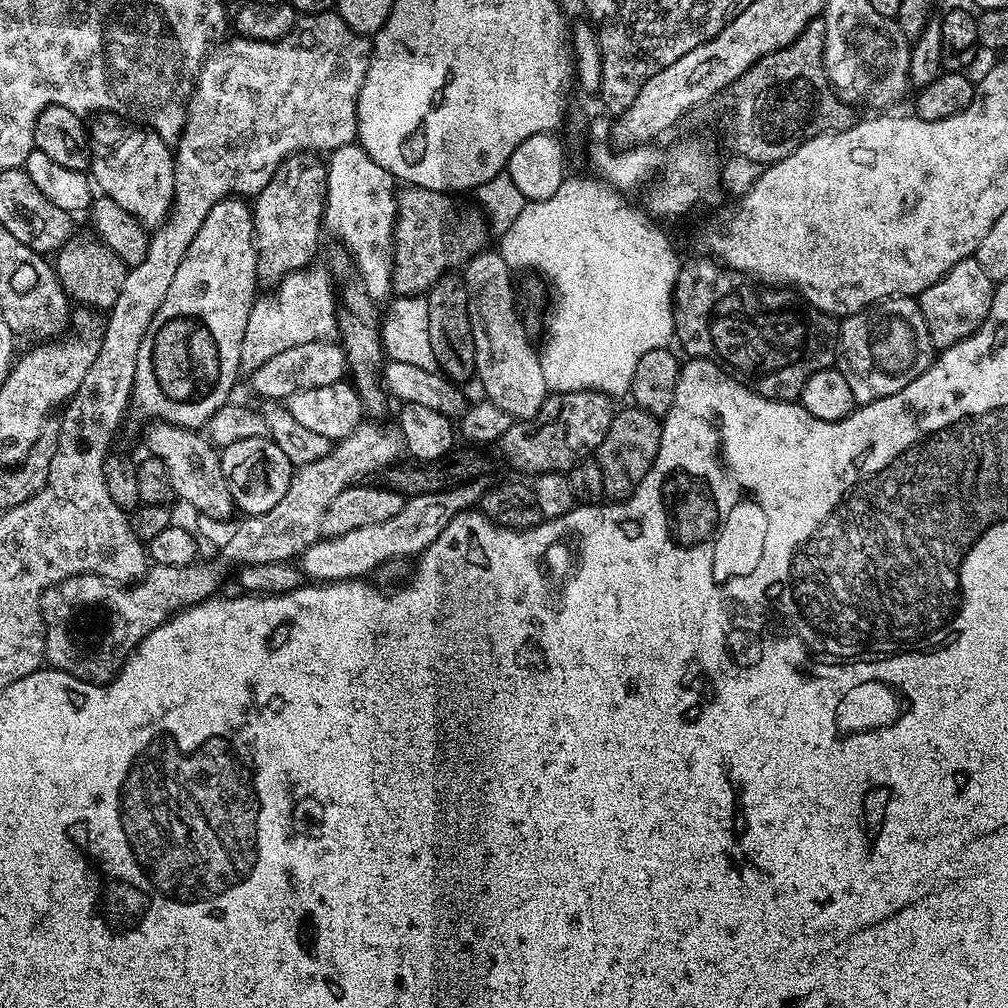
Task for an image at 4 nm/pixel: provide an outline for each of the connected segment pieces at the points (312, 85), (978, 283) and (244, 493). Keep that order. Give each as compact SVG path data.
M332 10L301 17L279 41L260 40L260 56L292 56L292 64L284 68L284 76L292 76L292 80L296 80L296 72L300 72L300 104L308 104L308 144L320 144L317 153L327 153L343 144L353 143L355 139L356 95L360 92L370 55L365 40L365 37L352 32L345 20Z
M974 258L959 260L946 275L934 282L918 297L922 314L928 323L928 333L937 349L943 350L949 345L965 341L971 332L977 331L987 318L994 305L992 294L994 281L988 277L986 270Z
M267 435L250 436L223 445L223 450L225 453L222 471L226 474L225 483L233 505L239 511L241 508L248 516L257 516L270 510L270 506L274 506L274 502L280 497L282 481L290 472L290 461L280 445Z

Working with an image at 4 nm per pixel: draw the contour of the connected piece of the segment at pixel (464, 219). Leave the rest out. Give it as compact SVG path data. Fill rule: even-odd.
M401 187L395 197L396 214L394 223L394 263L391 265L391 287L400 294L420 294L438 276L443 276L456 263L468 260L473 253L485 247L484 239L490 236L486 220L475 208L459 208L453 197L446 192L435 192L425 188Z

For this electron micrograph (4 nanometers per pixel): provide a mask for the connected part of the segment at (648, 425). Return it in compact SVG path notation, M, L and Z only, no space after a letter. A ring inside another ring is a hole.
M629 407L622 409L621 412L619 409L613 415L600 447L594 453L594 459L602 470L604 496L608 498L631 496L645 474L652 469L660 445L661 421L640 407Z

